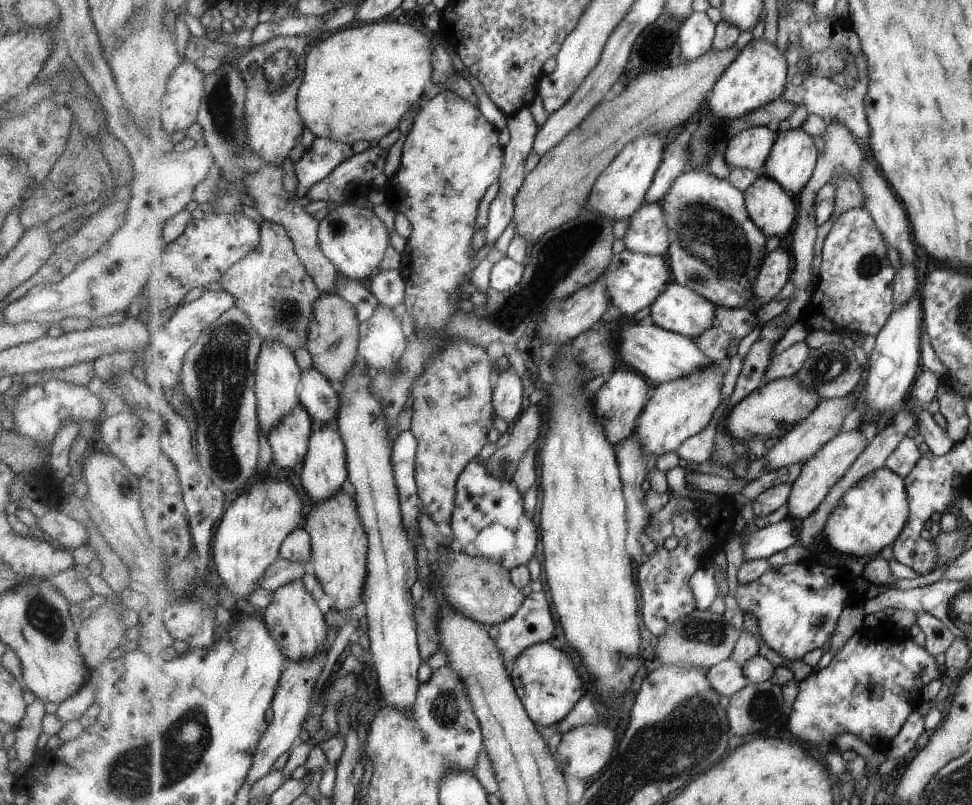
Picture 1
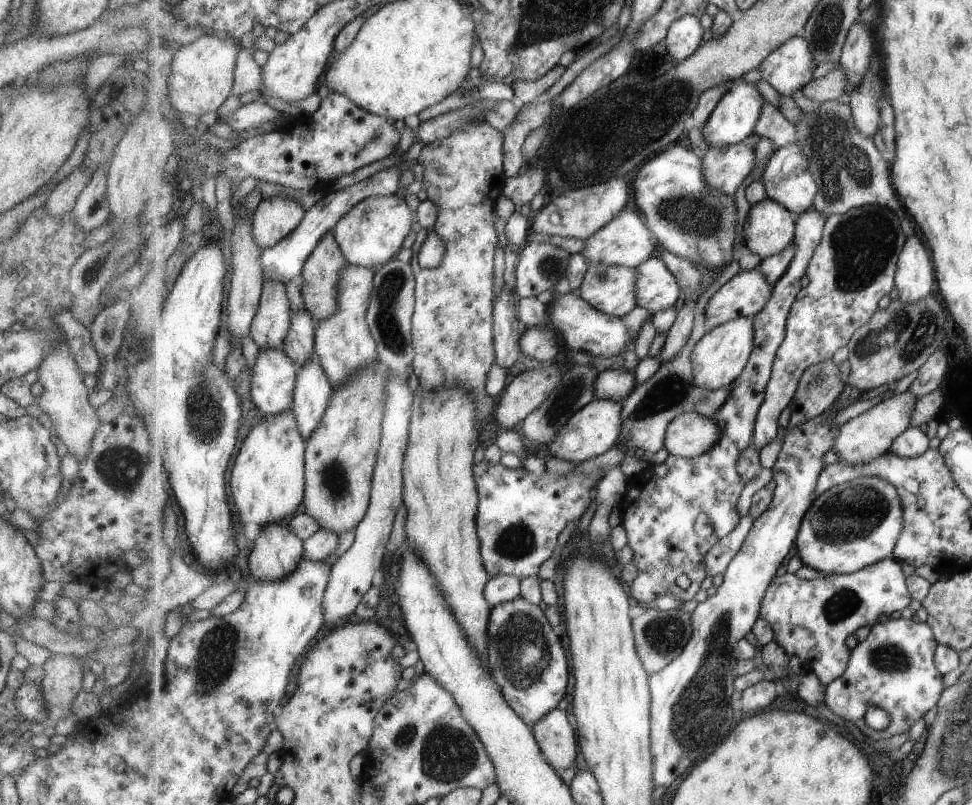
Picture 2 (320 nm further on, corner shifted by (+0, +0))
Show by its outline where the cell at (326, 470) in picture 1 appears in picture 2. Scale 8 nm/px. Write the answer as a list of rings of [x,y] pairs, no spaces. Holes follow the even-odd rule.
[[[317,356],[307,359],[300,366],[292,409],[306,442],[310,441],[311,435],[322,424],[334,387]]]

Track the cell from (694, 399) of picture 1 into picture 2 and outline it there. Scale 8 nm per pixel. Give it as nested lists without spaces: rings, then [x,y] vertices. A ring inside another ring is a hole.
[[[739,317],[723,323],[708,333],[697,343],[692,354],[693,381],[704,389],[715,390],[729,387],[738,380],[747,368],[756,345],[756,317]]]

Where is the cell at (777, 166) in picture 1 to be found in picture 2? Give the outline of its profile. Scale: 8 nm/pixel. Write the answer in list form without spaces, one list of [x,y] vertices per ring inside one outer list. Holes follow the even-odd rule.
[[[797,142],[777,149],[772,154],[761,179],[766,184],[768,197],[780,202],[791,212],[802,215],[813,208],[818,193],[818,182],[811,172],[808,156]]]

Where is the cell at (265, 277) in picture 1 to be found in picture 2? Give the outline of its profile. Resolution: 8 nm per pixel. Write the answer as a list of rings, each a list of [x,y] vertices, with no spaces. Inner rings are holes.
[[[284,195],[262,198],[254,214],[254,235],[264,248],[275,246],[298,228],[305,208],[296,199]]]

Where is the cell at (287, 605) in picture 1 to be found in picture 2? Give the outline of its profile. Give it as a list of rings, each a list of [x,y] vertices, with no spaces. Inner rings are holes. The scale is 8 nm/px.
[[[279,521],[260,528],[249,555],[249,568],[255,580],[280,579],[298,568],[305,541]]]

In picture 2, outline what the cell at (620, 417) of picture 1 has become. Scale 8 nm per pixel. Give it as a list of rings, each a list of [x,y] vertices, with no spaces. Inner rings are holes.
[[[595,398],[571,415],[561,432],[548,444],[544,457],[557,457],[575,465],[589,458],[597,458],[609,448],[617,446],[621,429],[622,403]]]

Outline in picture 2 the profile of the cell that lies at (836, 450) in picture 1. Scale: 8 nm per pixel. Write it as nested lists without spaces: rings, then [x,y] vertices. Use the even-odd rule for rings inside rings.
[[[906,390],[904,393],[886,398],[881,403],[870,408],[843,424],[838,442],[834,450],[840,453],[839,461],[846,463],[868,463],[879,455],[889,451],[895,439],[905,430],[911,428],[915,405],[919,398],[915,393]]]

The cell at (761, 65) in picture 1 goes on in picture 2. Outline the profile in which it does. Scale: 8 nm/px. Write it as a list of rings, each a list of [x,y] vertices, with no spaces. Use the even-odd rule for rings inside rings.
[[[739,83],[733,85],[731,90],[721,99],[721,102],[714,108],[707,124],[702,128],[710,147],[721,149],[729,145],[740,143],[747,136],[755,132],[759,117],[765,102],[765,98],[756,84]]]

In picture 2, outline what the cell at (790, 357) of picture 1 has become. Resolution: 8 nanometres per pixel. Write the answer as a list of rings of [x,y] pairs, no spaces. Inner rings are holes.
[[[737,244],[733,246],[731,262],[721,269],[721,276],[713,281],[713,284],[697,298],[695,303],[695,322],[688,343],[684,349],[667,361],[661,368],[644,383],[637,385],[635,390],[622,402],[622,429],[619,435],[617,446],[623,442],[626,445],[627,454],[635,449],[642,448],[652,453],[664,447],[666,430],[672,419],[683,413],[697,413],[701,416],[712,418],[717,409],[727,400],[730,393],[729,387],[719,387],[715,390],[704,389],[693,381],[692,354],[697,343],[708,333],[708,326],[705,324],[704,312],[709,298],[722,287],[729,279],[735,276],[742,268],[738,264]]]

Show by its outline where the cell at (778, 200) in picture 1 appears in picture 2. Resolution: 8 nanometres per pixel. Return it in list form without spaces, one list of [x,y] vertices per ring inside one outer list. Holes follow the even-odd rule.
[[[767,197],[750,207],[743,224],[746,245],[763,259],[782,253],[794,241],[799,217]]]

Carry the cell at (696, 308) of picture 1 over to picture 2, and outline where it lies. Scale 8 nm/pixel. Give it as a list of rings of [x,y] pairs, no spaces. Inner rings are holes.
[[[651,257],[636,268],[636,291],[638,306],[650,310],[654,315],[666,309],[681,296],[678,279],[660,257]]]

